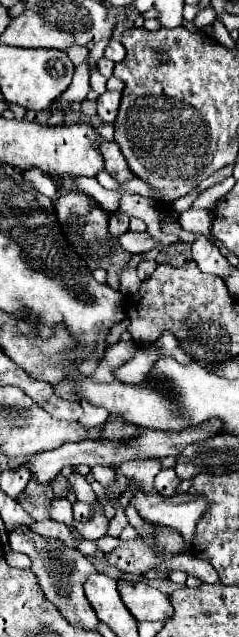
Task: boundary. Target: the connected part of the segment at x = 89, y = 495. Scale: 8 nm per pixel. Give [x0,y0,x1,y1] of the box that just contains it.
[70,474,96,514]

